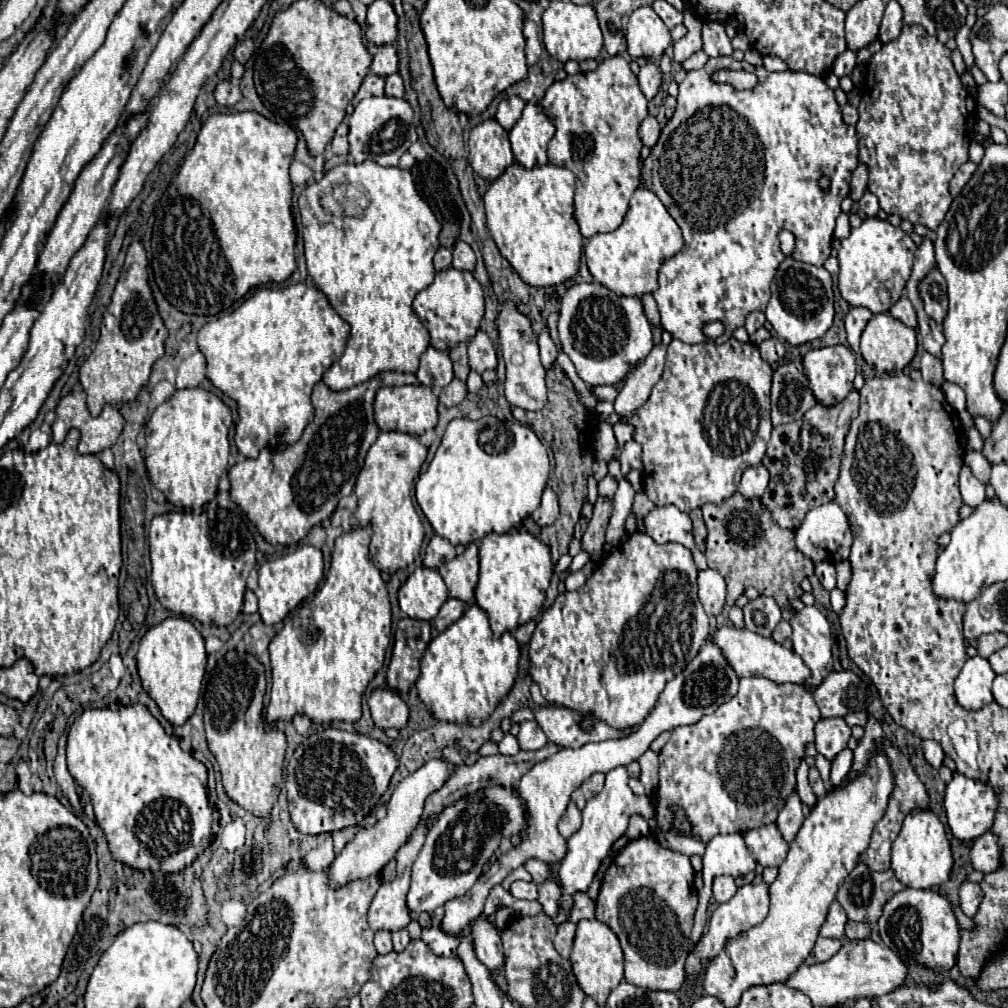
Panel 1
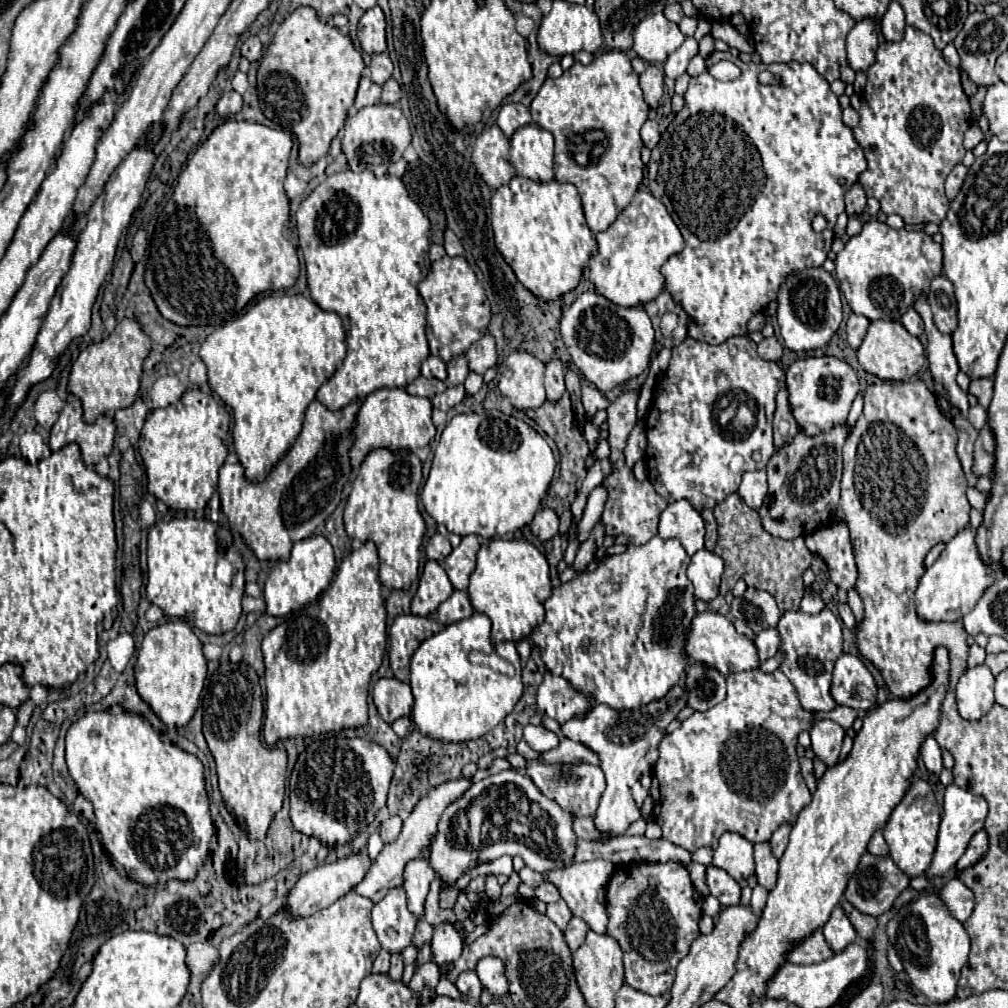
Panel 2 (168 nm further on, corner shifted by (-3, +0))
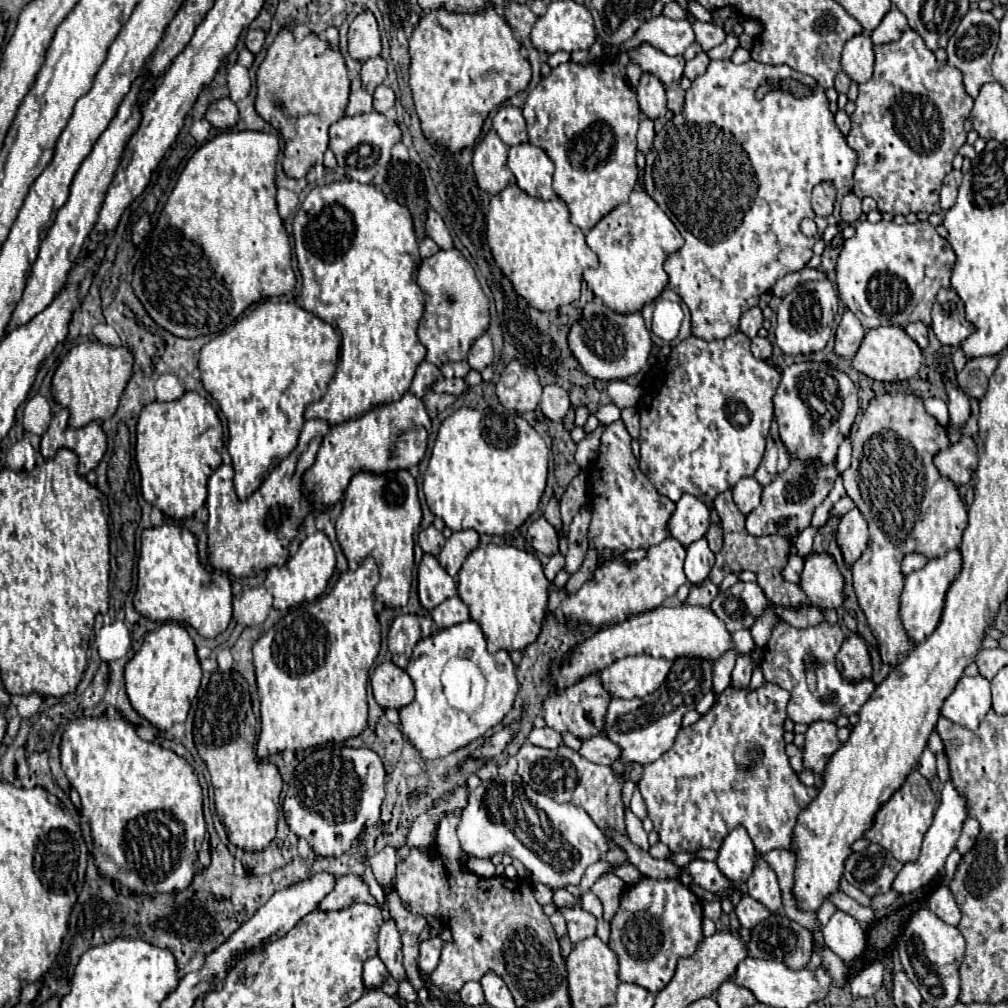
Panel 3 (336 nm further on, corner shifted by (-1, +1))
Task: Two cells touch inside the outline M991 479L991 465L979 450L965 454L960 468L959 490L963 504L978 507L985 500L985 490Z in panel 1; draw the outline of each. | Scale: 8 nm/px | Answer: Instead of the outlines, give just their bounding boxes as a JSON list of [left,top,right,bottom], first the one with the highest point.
[[965,450,991,484],[959,461,987,508]]

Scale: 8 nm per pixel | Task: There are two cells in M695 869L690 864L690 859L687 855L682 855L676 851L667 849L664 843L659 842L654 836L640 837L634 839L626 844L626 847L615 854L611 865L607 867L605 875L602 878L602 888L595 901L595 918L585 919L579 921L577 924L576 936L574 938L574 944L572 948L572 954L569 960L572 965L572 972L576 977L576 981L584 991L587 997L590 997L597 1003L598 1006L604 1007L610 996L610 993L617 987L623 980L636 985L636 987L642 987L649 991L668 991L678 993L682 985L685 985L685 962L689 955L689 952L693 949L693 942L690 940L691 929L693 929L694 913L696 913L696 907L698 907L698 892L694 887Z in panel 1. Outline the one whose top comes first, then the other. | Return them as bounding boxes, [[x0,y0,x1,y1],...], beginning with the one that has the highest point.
[[595,836,698,993],[569,919,624,1007]]

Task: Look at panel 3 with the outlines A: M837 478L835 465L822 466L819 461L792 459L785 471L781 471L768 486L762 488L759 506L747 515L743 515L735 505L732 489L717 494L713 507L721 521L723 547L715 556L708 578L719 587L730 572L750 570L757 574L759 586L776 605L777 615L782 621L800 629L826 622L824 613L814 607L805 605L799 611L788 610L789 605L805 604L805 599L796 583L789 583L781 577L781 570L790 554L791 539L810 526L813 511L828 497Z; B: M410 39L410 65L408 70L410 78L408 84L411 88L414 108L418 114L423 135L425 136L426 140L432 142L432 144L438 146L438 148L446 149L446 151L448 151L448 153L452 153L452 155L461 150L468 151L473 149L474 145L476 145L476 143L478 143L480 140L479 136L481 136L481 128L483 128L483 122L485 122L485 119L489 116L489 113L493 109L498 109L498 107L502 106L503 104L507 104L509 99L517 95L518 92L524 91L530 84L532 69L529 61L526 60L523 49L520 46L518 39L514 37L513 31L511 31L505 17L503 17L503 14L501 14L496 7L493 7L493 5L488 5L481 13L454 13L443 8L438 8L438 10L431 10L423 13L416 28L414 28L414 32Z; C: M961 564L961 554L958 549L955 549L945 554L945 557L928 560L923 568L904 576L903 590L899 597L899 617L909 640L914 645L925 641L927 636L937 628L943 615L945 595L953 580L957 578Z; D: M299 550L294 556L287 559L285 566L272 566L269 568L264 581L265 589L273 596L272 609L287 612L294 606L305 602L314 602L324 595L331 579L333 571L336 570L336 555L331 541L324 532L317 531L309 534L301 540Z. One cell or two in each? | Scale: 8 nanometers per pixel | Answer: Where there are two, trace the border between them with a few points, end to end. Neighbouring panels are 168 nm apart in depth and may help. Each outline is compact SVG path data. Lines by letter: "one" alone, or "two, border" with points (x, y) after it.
A: two, border (746, 515), (745, 528), (753, 535), (776, 534), (790, 539)
B: one
C: one
D: one

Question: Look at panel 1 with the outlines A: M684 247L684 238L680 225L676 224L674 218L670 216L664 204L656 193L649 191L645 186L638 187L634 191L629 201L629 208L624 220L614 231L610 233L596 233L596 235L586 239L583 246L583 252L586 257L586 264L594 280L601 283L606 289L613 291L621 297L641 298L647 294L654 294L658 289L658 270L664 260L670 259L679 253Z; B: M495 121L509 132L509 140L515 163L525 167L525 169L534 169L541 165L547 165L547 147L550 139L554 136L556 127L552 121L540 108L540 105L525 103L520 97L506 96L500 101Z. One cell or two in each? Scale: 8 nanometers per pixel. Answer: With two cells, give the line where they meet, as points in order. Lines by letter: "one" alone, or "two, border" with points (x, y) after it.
A: one
B: two, border (527, 103), (519, 117), (509, 131)

